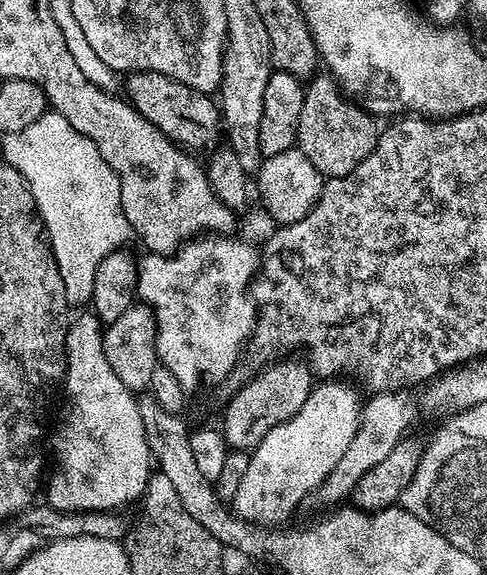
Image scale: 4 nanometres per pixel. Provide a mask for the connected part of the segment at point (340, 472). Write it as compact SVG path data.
M392 391L368 396L368 401L366 398L361 409L359 430L357 435L353 435L353 443L349 443L349 447L345 447L345 455L341 455L341 459L337 459L337 467L333 467L333 471L329 471L326 481L317 490L317 498L319 497L320 503L327 505L323 507L342 502L344 500L342 497L346 493L347 496L352 494L361 475L365 475L365 471L373 471L373 467L377 467L377 463L384 461L393 451L393 447L397 447L397 443L403 440L405 434L410 430L407 428L410 427L411 420L415 417L415 405L417 409L416 398L414 401L409 394L410 392L407 391Z

